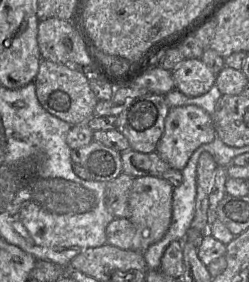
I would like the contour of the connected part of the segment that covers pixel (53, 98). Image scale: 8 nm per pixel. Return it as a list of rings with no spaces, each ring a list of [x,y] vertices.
[[[41,60],[33,81],[41,106],[51,115],[73,125],[85,124],[93,116],[98,99],[89,86],[89,79],[80,68]]]

